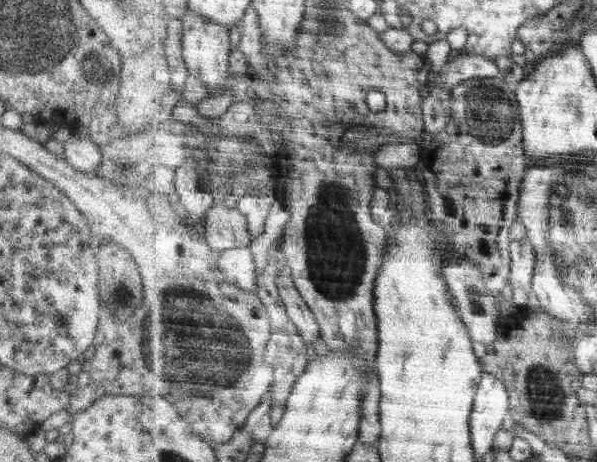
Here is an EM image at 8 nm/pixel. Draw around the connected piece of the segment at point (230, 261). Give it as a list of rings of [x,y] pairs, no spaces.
[[[250,247],[223,250],[218,266],[224,274],[227,274],[229,282],[235,286],[248,292],[259,290],[257,264],[255,264]]]

